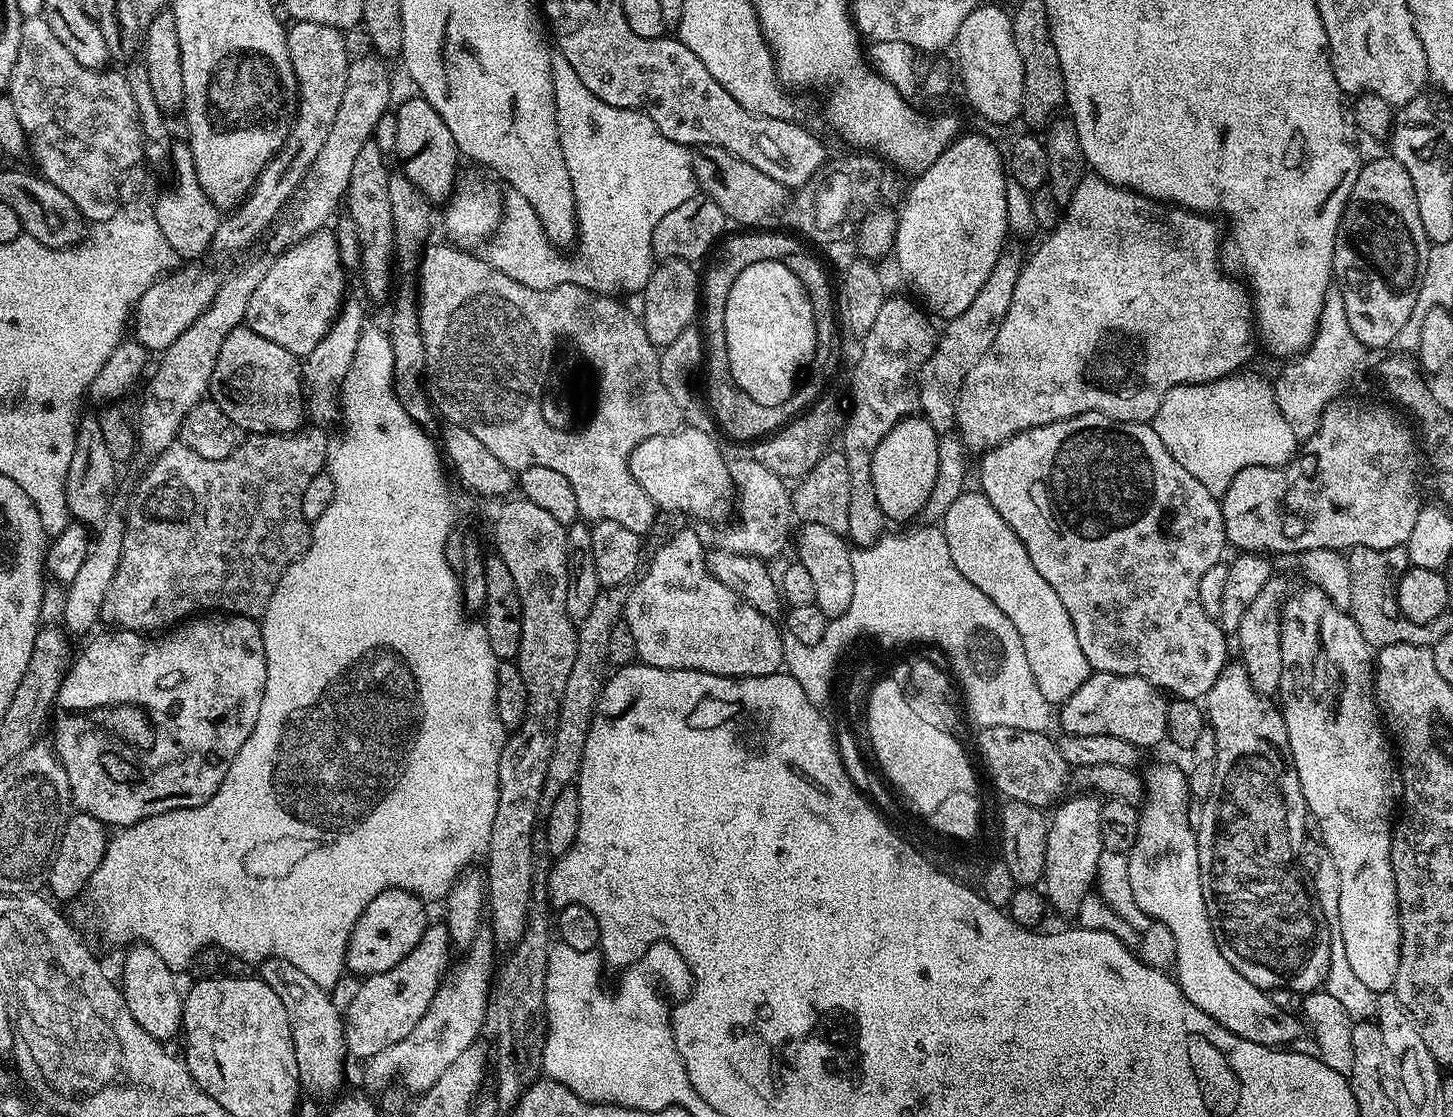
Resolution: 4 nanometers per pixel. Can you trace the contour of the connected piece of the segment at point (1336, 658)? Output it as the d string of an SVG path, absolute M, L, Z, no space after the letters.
M1304 586L1301 592L1293 591L1285 599L1280 609L1280 641L1282 642L1282 682L1278 693L1282 705L1288 741L1292 751L1292 761L1298 770L1298 778L1302 786L1304 801L1308 803L1309 813L1320 819L1319 839L1326 849L1326 854L1338 866L1338 878L1342 878L1342 894L1338 894L1338 935L1346 946L1346 959L1354 970L1354 975L1374 993L1391 992L1396 987L1398 974L1398 958L1400 957L1400 907L1394 886L1394 870L1392 869L1392 829L1394 817L1398 812L1398 801L1402 796L1402 772L1390 743L1389 733L1382 723L1380 709L1376 707L1374 691L1374 649L1362 638L1362 630L1354 622L1347 611L1339 609L1333 601L1315 586Z

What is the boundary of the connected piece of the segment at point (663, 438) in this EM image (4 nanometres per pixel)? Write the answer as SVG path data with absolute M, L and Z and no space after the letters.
M680 426L676 432L646 438L628 454L628 466L657 509L680 511L700 520L720 520L734 508L734 489L728 464L716 440L700 428Z

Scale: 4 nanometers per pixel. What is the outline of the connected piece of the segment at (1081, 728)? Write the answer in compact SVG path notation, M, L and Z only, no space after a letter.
M1092 672L1066 698L1058 708L1058 724L1064 727L1067 735L1074 734L1114 734L1114 738L1126 738L1142 750L1148 750L1155 744L1165 743L1166 710L1168 700L1161 689L1155 688L1137 676L1115 676L1109 672Z

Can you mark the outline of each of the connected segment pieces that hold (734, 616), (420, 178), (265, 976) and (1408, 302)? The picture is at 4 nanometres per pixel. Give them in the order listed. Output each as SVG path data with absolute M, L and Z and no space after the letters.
M687 526L666 541L647 561L643 572L627 593L622 617L623 623L630 626L630 634L634 634L639 663L662 670L694 670L719 676L769 676L781 671L784 637L777 621L773 617L763 616L741 596L734 594L730 586L722 586L718 578L709 574L706 547L692 526Z
M412 94L409 100L402 101L400 108L395 109L395 113L398 118L398 142L394 156L404 163L402 165L404 175L414 186L418 186L418 190L422 190L422 194L427 196L429 201L447 201L458 183L456 167L462 163L460 151L454 142L454 134L450 134L450 130L446 130L446 122L438 118L438 110L434 110L434 106L430 106L430 102L426 102L419 94Z
M269 956L267 960L263 961L258 968L259 979L266 982L266 986L270 986L270 990L274 990L274 994L278 994L279 1000L282 1002L282 1006L286 1009L286 1018L290 1018L290 1034L294 1038L294 1058L297 1058L298 1072L301 1089L305 1093L312 1093L320 1098L328 1098L330 1096L335 1097L344 1087L344 1072L346 1070L346 1062L349 1063L350 1057L348 1054L348 1047L346 1046L346 1038L344 1037L344 1018L341 1009L336 1009L336 1004L332 1001L333 993L329 989L318 986L318 982L312 981L312 979L305 974L302 970L298 970L298 966L293 966L291 962L286 962L286 958L281 956Z
M1388 154L1378 157L1377 160L1370 161L1369 164L1367 161L1361 167L1360 173L1358 174L1358 182L1354 182L1354 190L1350 190L1350 198L1346 202L1344 213L1340 219L1340 225L1336 231L1334 258L1332 259L1334 280L1346 302L1346 318L1350 321L1350 328L1354 330L1354 336L1364 344L1365 349L1384 348L1388 343L1391 345L1395 341L1399 331L1413 317L1415 304L1418 302L1420 283L1426 274L1429 247L1426 230L1422 230L1422 218L1418 214L1418 198L1414 198L1414 182L1410 182L1410 174L1406 174L1406 166L1402 166L1402 162L1393 160L1391 155Z

